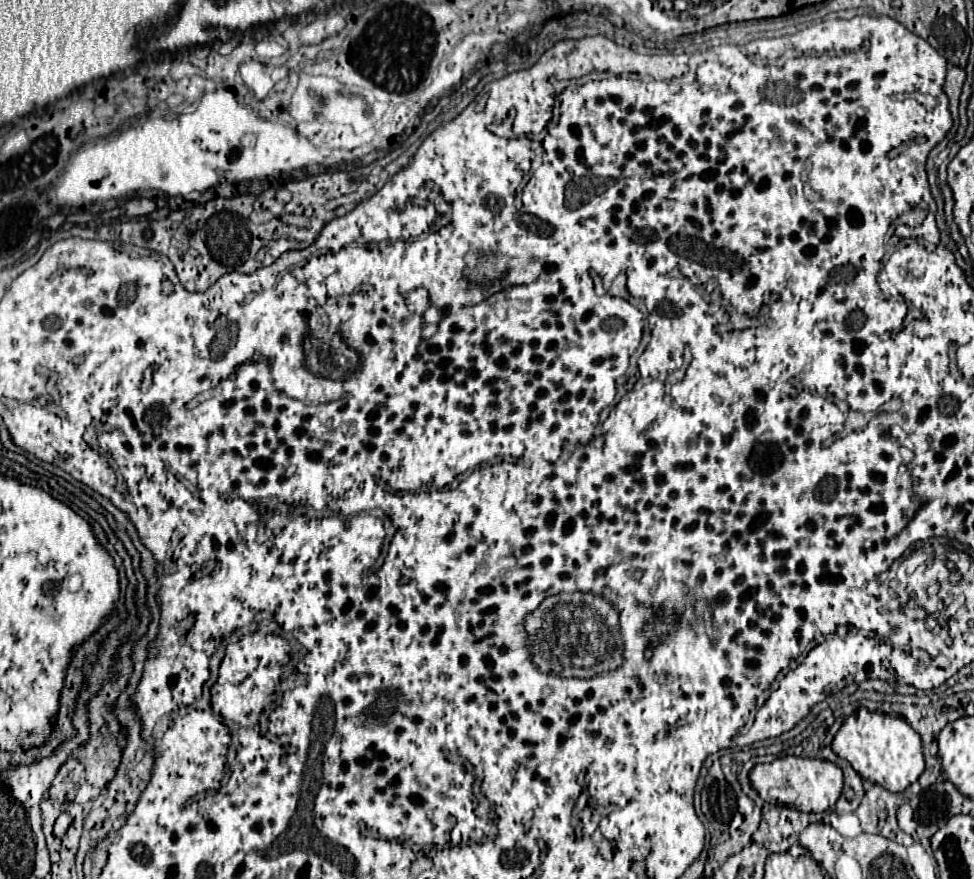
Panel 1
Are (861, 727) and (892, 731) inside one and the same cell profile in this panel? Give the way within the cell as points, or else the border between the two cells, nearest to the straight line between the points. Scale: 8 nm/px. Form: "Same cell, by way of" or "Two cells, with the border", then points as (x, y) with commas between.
Same cell, by way of (876, 732)

